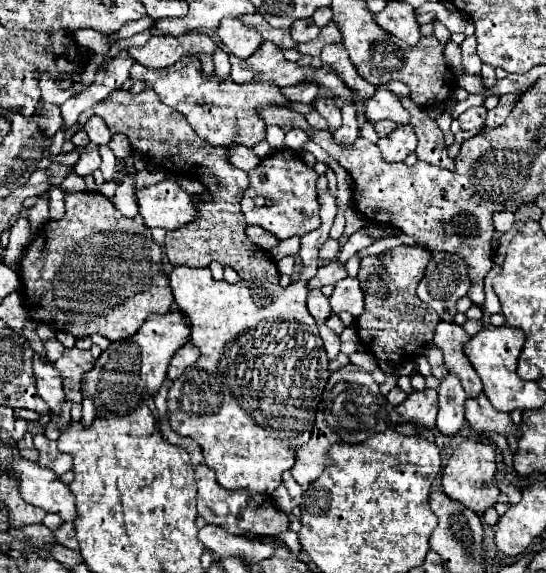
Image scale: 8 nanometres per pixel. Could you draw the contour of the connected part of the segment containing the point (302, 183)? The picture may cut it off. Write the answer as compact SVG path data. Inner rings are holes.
M282 148L274 150L270 156L260 160L260 164L248 172L250 186L242 198L242 212L246 222L252 226L260 226L280 240L290 236L304 236L320 226L318 216L318 194L316 194L316 178L314 168L306 166L300 152ZM256 198L264 198L264 204L258 206Z

